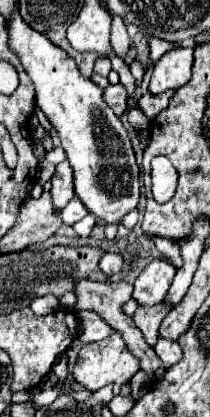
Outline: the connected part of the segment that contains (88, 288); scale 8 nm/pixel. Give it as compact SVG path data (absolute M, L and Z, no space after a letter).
M81 280L75 286L75 294L77 294L77 310L97 310L97 314L101 314L101 318L105 318L113 326L113 330L121 332L121 336L125 338L129 350L133 350L133 354L137 354L137 358L141 362L141 370L145 370L151 378L161 378L161 374L165 372L165 366L161 364L161 360L155 354L155 350L145 342L141 330L133 322L133 318L123 312L123 304L133 294L133 284L123 282L123 280L121 282L91 282L91 280Z

